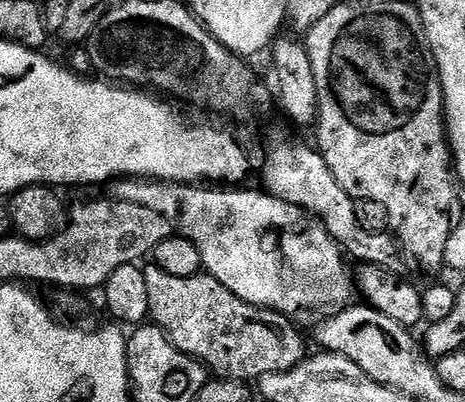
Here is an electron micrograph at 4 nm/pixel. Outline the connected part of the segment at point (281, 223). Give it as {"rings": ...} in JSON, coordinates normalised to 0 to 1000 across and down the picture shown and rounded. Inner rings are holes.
{"rings":[[[249,445],[234,458],[232,473],[247,495],[310,510],[310,520],[327,520],[327,530],[344,530],[381,582],[430,619],[434,674],[544,764],[596,774],[634,806],[652,808],[673,806],[686,789],[720,784],[763,751],[766,704],[757,674],[744,667],[746,647],[727,602],[654,520],[602,500],[585,483],[561,473],[480,470],[469,460],[357,455],[351,445]]]}

